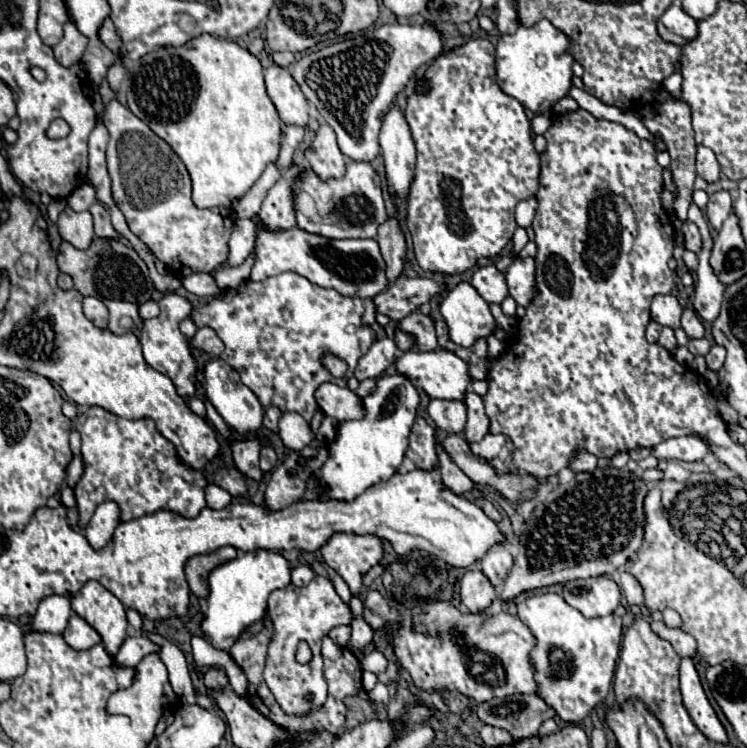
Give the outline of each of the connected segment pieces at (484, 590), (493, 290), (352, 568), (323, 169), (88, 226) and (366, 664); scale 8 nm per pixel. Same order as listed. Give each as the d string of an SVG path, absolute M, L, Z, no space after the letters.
M471 569L463 575L463 579L461 579L461 603L471 613L485 611L493 603L495 597L497 595L495 595L491 581L479 569Z
M487 265L475 271L471 285L487 303L501 303L507 297L505 275L495 265Z
M333 533L319 551L325 563L345 579L353 595L361 593L363 573L375 567L385 555L383 539L355 533Z
M321 121L311 147L305 151L305 157L323 179L343 177L345 173L345 157L337 147L333 129L325 121Z
M67 207L59 215L57 227L59 227L59 235L63 237L63 241L71 243L75 249L89 249L89 245L95 237L93 235L93 221L91 221L89 211L75 213L73 209Z
M377 650L366 655L361 661L363 671L370 671L376 675L384 672L387 669L388 661L382 653Z

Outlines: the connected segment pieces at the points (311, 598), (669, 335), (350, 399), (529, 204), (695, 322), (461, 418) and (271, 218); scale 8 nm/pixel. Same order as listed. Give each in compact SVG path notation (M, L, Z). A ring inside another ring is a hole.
M315 575L313 581L305 587L297 587L289 583L283 589L277 589L269 595L269 617L275 627L275 637L269 645L265 681L273 691L277 703L287 715L307 717L311 711L317 711L327 701L327 683L323 677L323 659L321 659L321 637L325 637L337 625L351 625L355 615L333 589L327 577ZM301 641L307 641L311 647L311 661L299 663L295 659L297 647Z
M663 327L661 337L659 337L657 343L663 345L667 351L673 351L673 349L677 347L677 341L675 341L675 333L673 333L673 329L671 329L671 327Z
M321 383L315 391L315 401L335 421L347 421L355 417L363 417L363 409L359 409L359 397L347 389L333 383Z
M529 197L529 199L519 201L519 205L515 209L517 225L519 227L529 227L531 221L533 221L533 217L535 217L535 211L537 211L537 199L535 197Z
M685 309L681 317L681 327L689 339L701 339L705 335L705 327L693 309Z
M431 399L429 401L429 417L435 425L445 433L463 433L463 425L467 419L463 401L447 401L447 399Z
M291 165L281 179L269 189L261 211L259 211L259 225L267 231L287 231L297 227L295 211L291 203L291 189L293 179L301 175L301 165Z

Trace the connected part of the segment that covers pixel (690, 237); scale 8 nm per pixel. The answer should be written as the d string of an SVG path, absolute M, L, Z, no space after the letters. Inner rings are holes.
M687 223L685 225L685 249L693 251L693 253L699 253L701 251L701 233L699 229L693 225L693 223Z

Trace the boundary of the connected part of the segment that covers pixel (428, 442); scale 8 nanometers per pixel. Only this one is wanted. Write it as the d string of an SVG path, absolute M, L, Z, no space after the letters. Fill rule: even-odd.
M417 417L415 423L413 423L411 437L409 437L409 449L407 449L405 457L413 465L419 465L419 467L425 467L425 469L431 467L437 461L435 431L421 417Z

